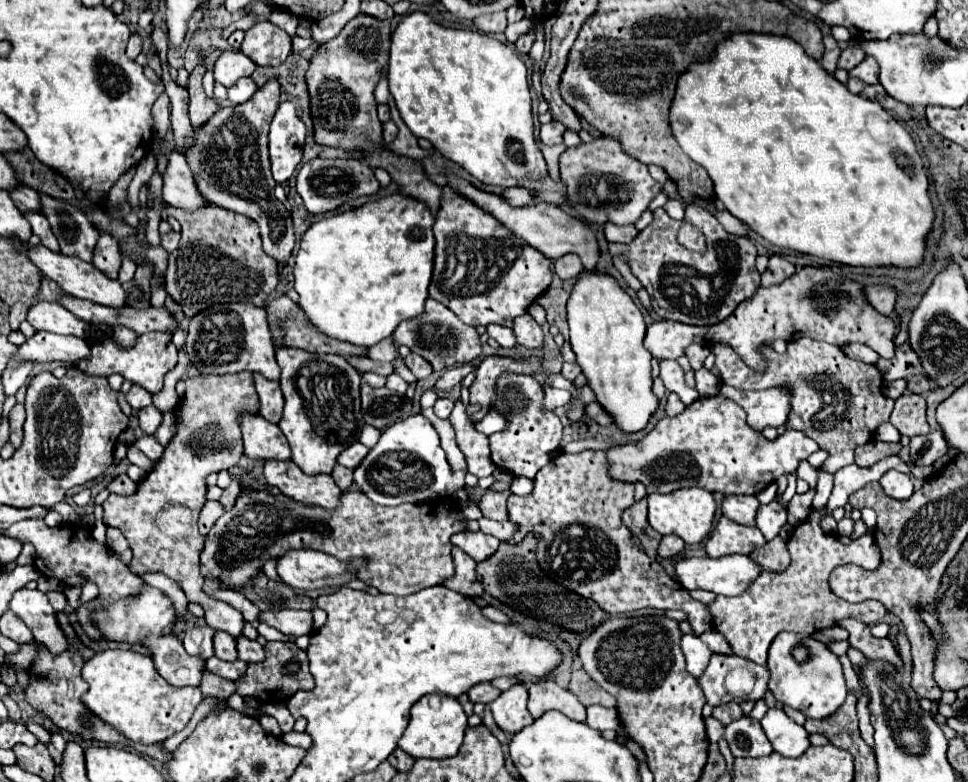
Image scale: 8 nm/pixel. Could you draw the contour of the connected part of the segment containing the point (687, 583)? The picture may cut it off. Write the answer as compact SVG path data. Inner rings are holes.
M733 554L729 558L719 558L719 560L711 560L711 558L681 558L675 564L675 572L683 584L683 588L687 590L709 590L721 596L737 596L741 592L745 592L745 588L753 582L753 578L759 576L759 566L745 556Z

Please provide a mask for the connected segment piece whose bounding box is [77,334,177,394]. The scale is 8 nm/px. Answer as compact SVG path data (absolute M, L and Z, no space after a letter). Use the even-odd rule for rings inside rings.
M141 334L131 350L119 348L111 338L107 338L105 342L97 342L97 346L91 346L91 358L81 360L77 366L89 376L121 374L125 380L143 386L151 394L157 394L163 390L165 374L173 370L175 364L177 364L177 348L171 342L171 334Z

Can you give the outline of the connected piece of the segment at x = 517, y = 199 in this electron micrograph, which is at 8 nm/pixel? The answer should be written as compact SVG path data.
M505 188L505 192L501 196L511 206L527 206L533 202L533 194L529 194L529 190L525 190L525 188Z

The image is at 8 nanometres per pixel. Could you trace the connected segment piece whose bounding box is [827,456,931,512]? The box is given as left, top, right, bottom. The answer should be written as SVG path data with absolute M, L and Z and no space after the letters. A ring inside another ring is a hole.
M889 456L889 458L883 458L881 462L877 462L875 466L871 468L861 468L857 464L849 464L845 468L841 468L837 474L835 474L835 486L833 486L833 492L829 496L829 504L827 504L827 510L835 510L843 504L847 504L847 498L863 488L865 484L869 482L875 482L875 480L881 480L881 476L889 470L897 470L897 472L905 472L905 474L917 474L917 478L923 478L927 480L929 474L931 474L931 466L921 470L919 466L909 466L905 464L899 456Z

